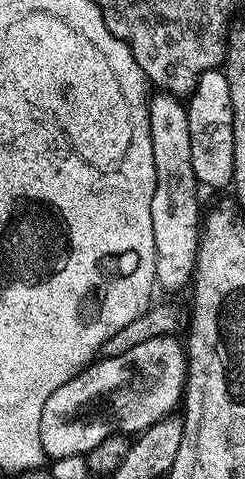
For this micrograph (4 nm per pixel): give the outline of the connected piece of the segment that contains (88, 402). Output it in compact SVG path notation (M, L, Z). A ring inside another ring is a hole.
M160 335L159 337L151 337L147 341L143 341L139 345L135 345L131 349L127 349L127 353L119 353L119 357L101 357L96 361L84 367L78 375L71 377L71 381L67 381L63 385L59 385L59 389L55 389L55 393L51 393L51 397L47 399L47 405L43 405L43 417L39 417L39 441L43 441L43 449L46 456L50 460L66 459L72 455L88 456L89 452L93 451L97 445L110 432L124 433L142 433L148 430L149 427L155 425L157 421L165 415L170 415L176 407L173 407L182 402L183 392L185 389L185 376L187 374L187 351L184 346L177 344L178 340L172 335Z

